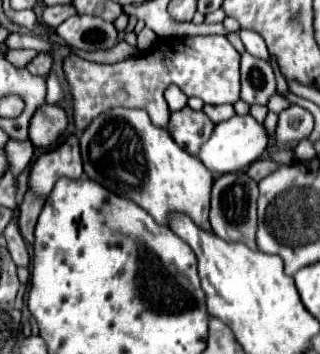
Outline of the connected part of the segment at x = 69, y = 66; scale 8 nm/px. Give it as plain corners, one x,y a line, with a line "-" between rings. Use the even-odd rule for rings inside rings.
226,36
158,38
150,50
116,64
98,64
76,54
64,60
66,80
72,88
74,124
82,132
100,112
114,106
144,108
156,126
168,124
168,104
164,90
176,84
186,96
196,96
204,104
234,104
240,98
240,54

